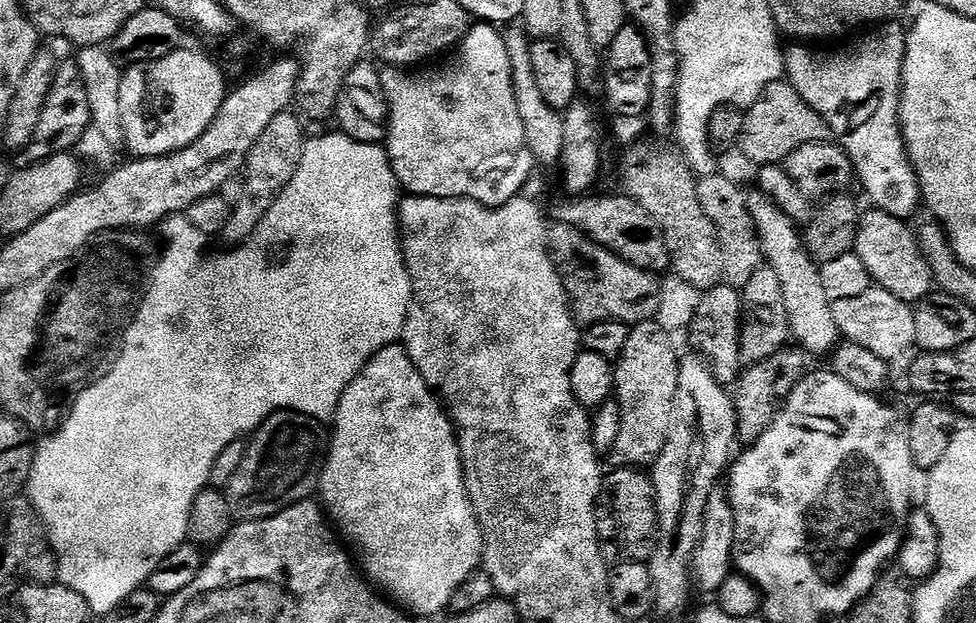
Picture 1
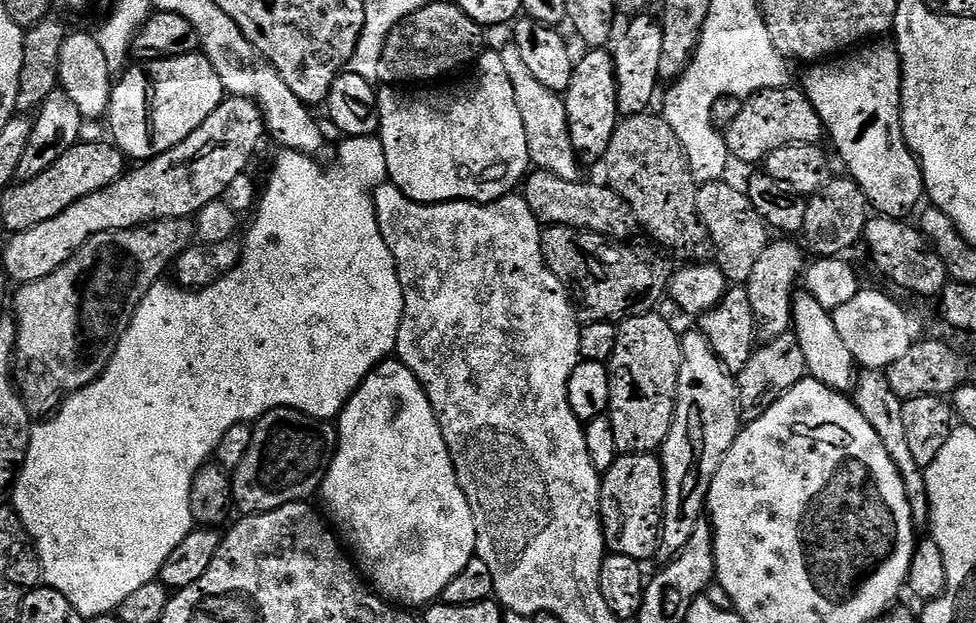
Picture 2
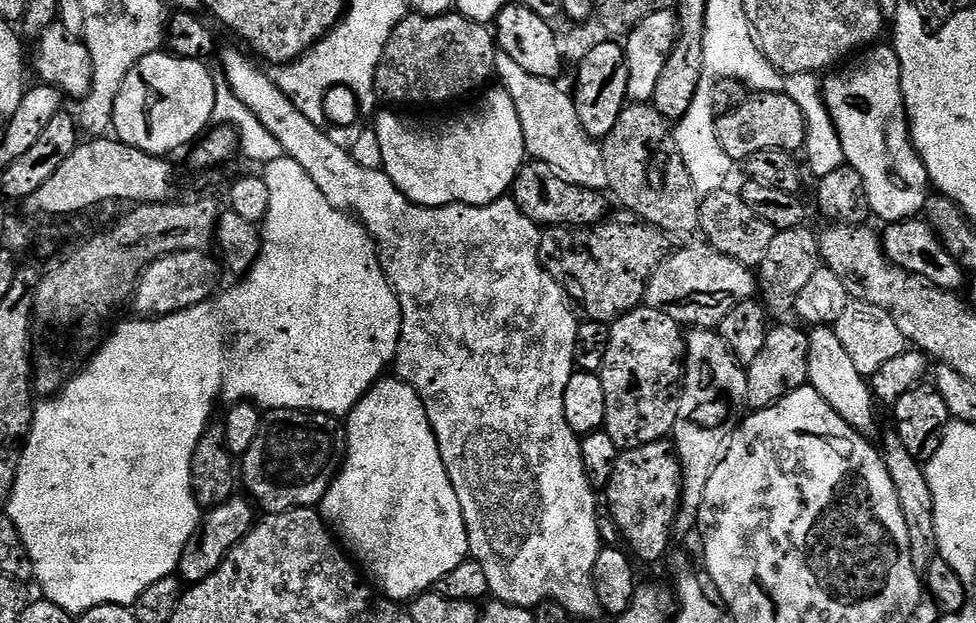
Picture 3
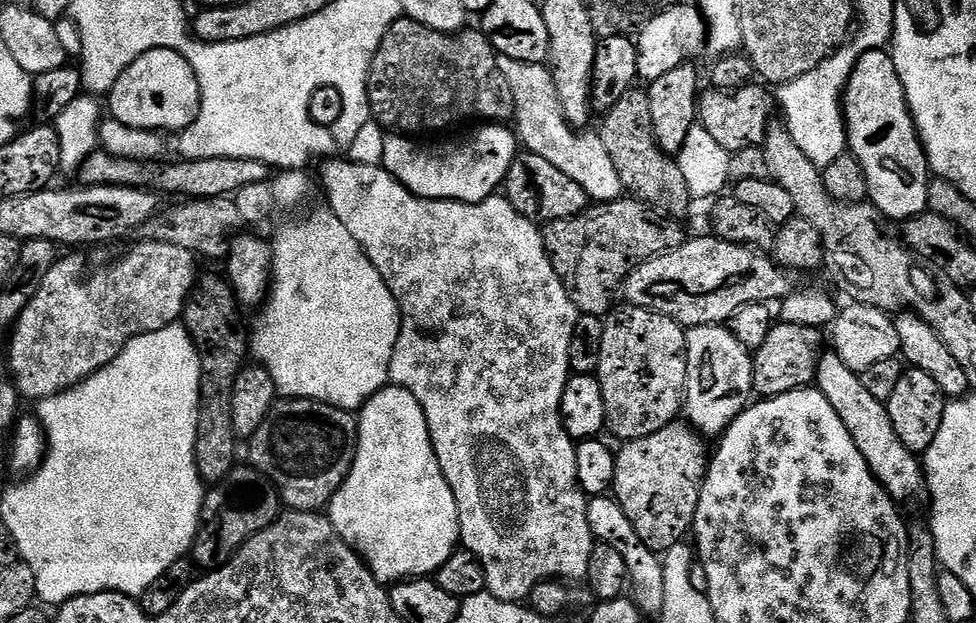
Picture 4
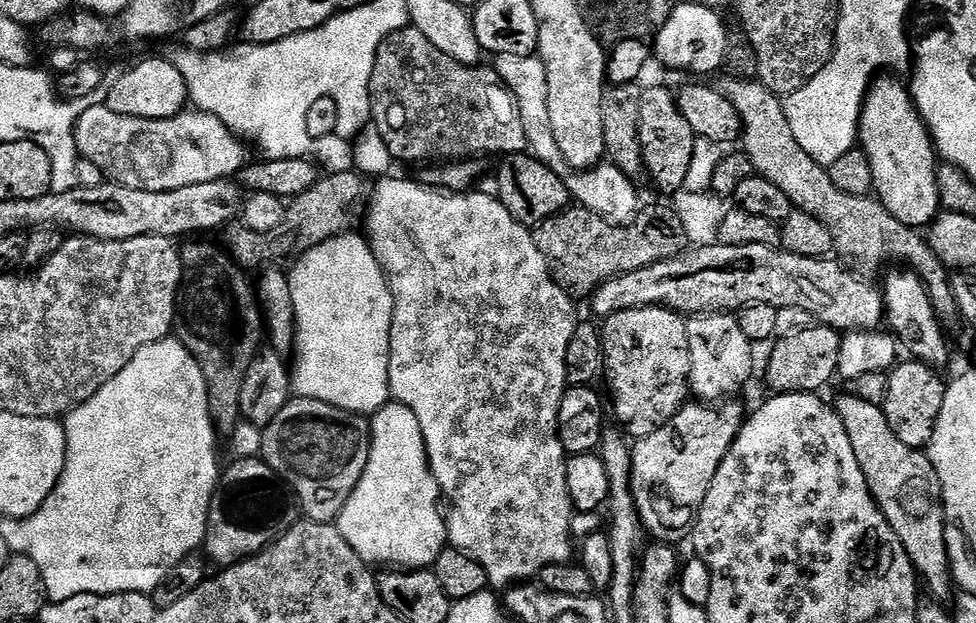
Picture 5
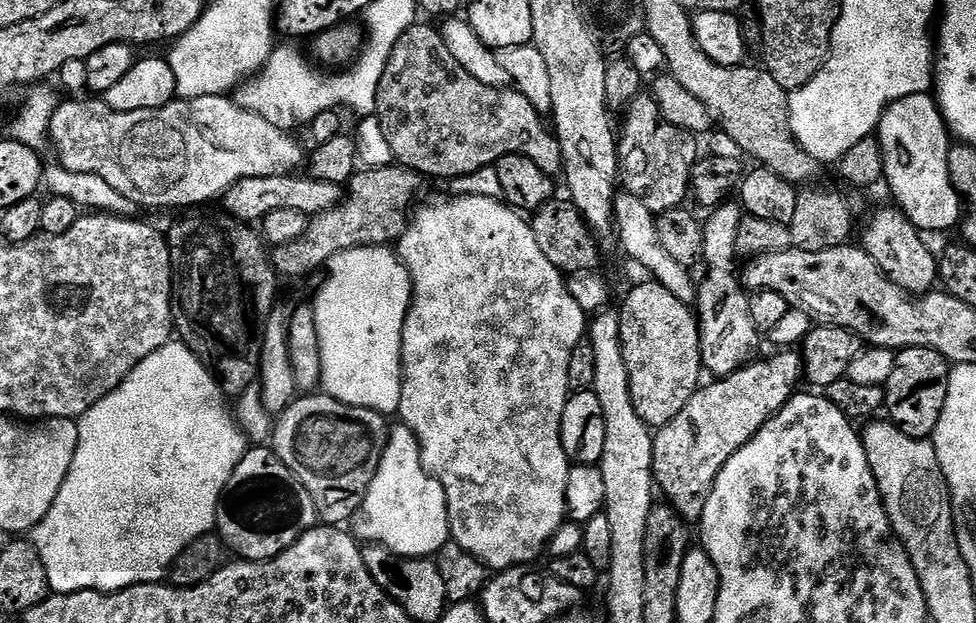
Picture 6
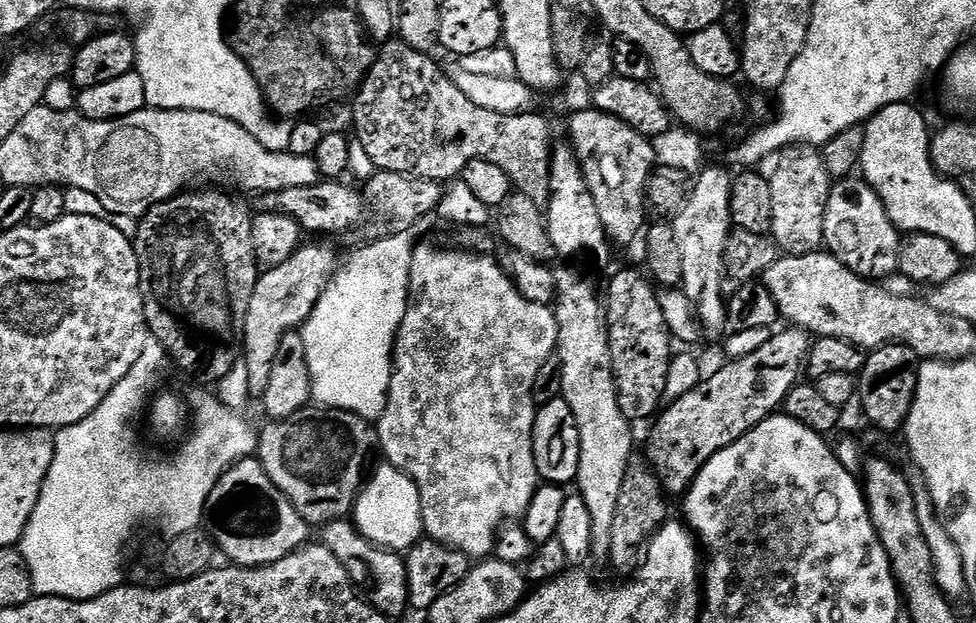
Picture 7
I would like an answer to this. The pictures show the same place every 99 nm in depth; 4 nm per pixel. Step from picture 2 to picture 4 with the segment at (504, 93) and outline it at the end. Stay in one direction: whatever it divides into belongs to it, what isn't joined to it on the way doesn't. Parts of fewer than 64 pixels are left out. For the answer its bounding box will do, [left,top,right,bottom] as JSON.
[383,122,518,204]

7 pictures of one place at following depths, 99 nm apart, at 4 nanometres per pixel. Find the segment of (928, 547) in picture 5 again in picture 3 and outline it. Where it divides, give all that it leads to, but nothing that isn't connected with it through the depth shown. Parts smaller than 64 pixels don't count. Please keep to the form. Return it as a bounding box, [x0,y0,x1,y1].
[808,326,878,437]

